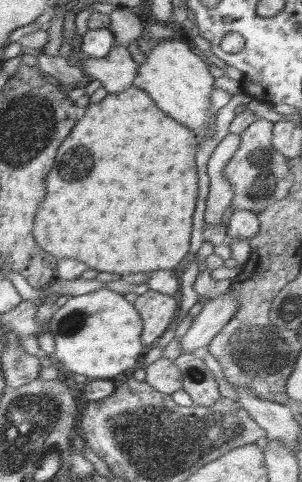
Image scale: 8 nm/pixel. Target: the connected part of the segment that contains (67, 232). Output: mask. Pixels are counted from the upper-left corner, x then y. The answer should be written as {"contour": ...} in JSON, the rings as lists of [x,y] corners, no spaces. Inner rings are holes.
{"contour":[[[132,86],[88,105],[64,145],[58,147],[56,163],[45,179],[46,197],[37,209],[33,227],[35,241],[44,252],[56,259],[78,259],[96,271],[120,273],[124,278],[154,269],[174,271],[185,259],[198,199],[196,137],[154,103],[143,89]]]}

